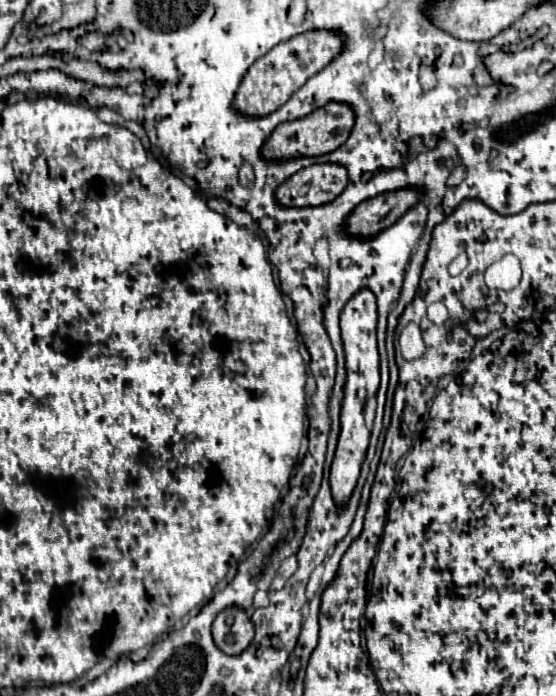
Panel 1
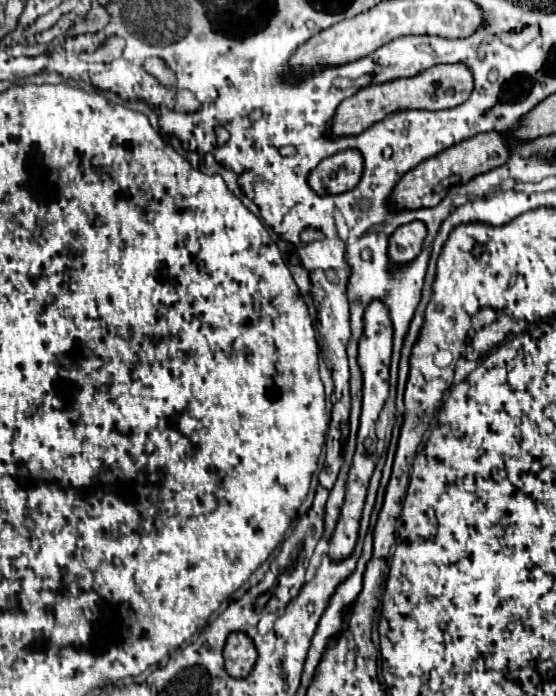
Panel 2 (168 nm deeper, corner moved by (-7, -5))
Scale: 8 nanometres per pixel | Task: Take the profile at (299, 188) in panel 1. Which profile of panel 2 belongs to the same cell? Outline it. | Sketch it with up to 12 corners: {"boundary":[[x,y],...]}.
{"boundary":[[346,149],[318,163],[308,183],[318,195],[358,185],[364,159]]}

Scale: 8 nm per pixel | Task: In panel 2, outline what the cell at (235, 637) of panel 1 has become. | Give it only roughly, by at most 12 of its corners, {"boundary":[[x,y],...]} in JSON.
{"boundary":[[232,633],[224,647],[226,671],[246,677],[256,647],[244,633]]}

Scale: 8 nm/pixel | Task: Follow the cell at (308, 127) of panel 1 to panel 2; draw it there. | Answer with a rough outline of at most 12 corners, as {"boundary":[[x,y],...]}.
{"boundary":[[464,63],[368,85],[342,101],[334,135],[404,109],[450,109],[472,93]]}

